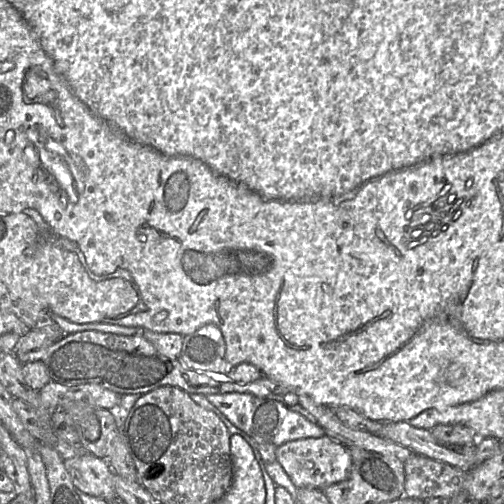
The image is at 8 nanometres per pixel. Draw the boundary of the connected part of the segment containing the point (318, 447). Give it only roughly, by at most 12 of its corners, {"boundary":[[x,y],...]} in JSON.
{"boundary":[[324,435],[286,442],[276,460],[299,488],[346,480],[349,448]]}

